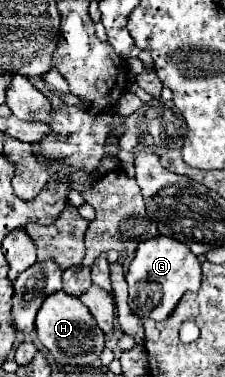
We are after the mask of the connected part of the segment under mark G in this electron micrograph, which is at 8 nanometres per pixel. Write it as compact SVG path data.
M156 235L138 245L136 257L128 265L128 291L130 291L130 309L138 317L150 317L154 321L166 319L170 311L176 307L180 297L186 291L198 291L202 281L202 269L198 257L190 251L190 247L178 239Z

